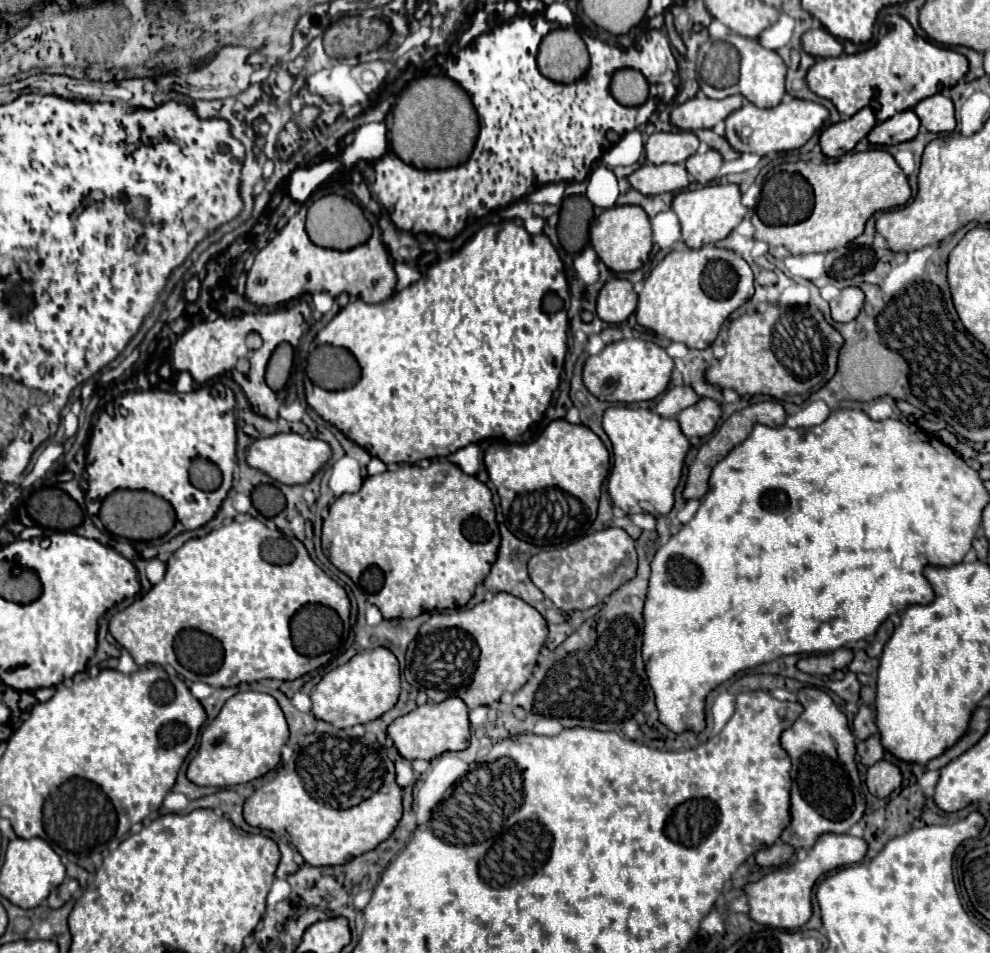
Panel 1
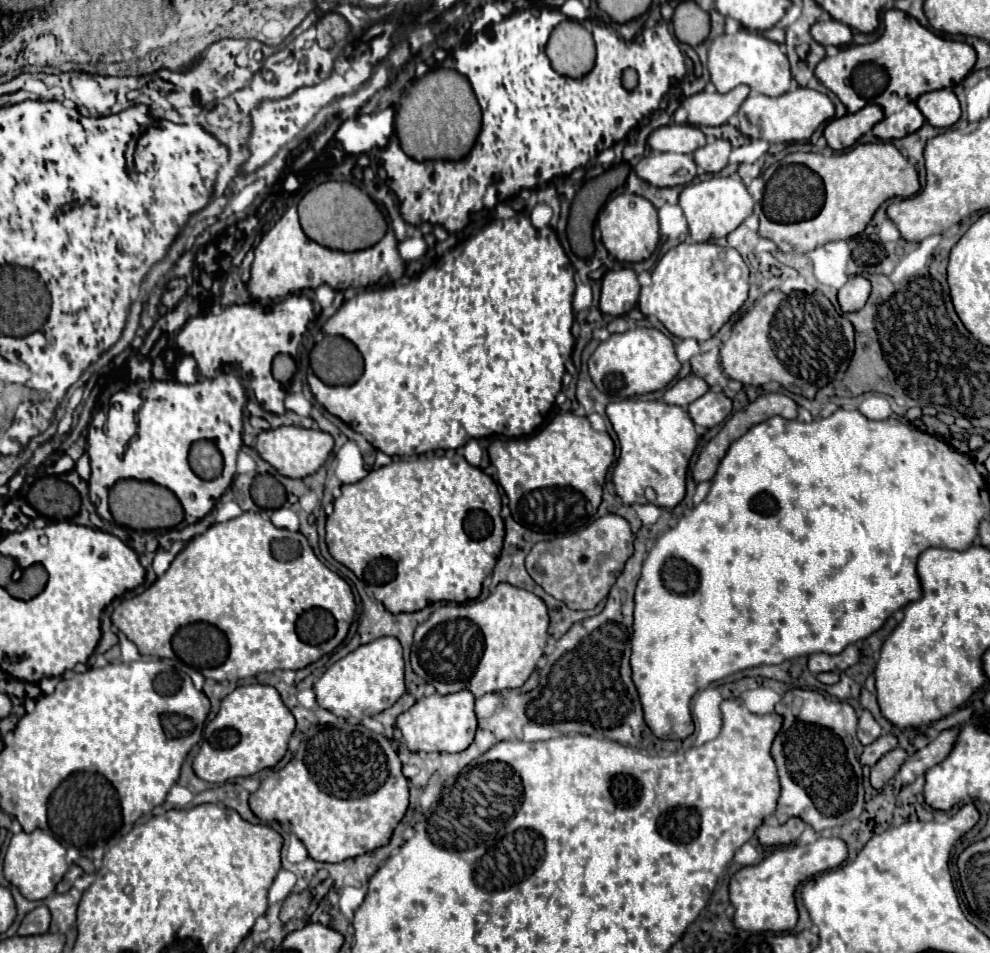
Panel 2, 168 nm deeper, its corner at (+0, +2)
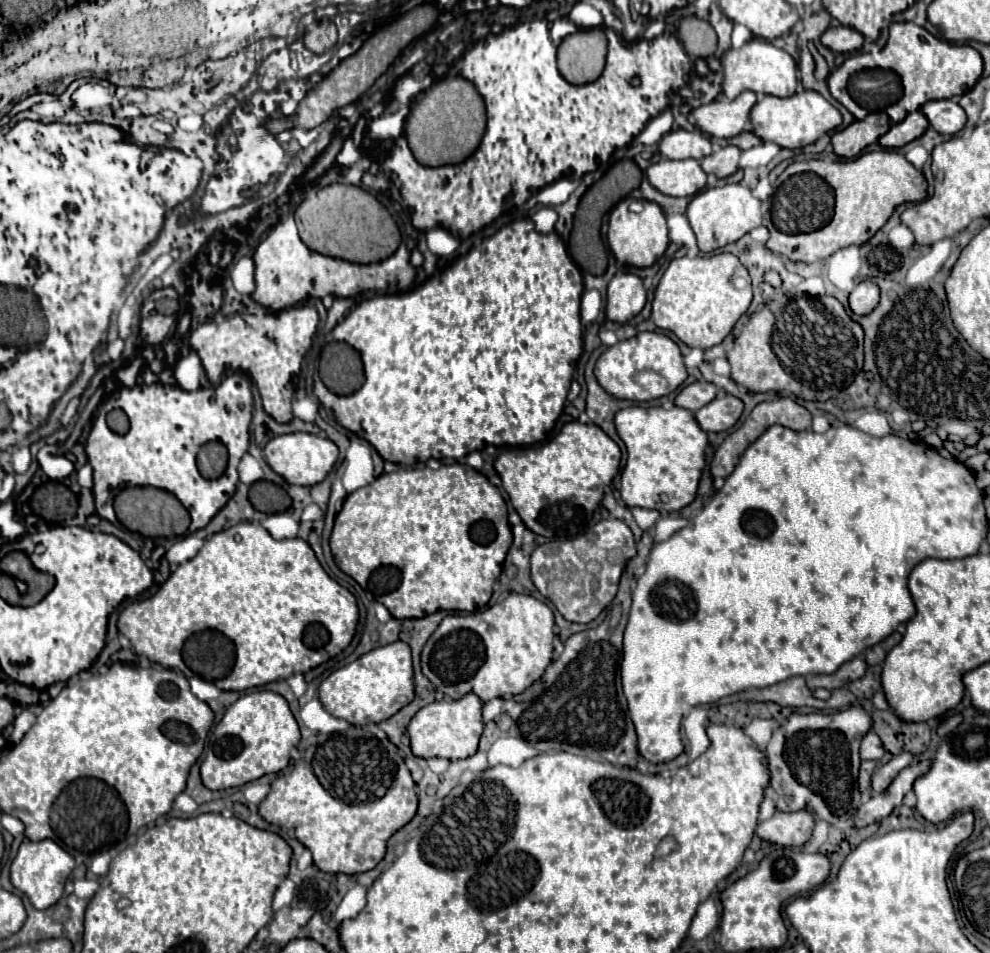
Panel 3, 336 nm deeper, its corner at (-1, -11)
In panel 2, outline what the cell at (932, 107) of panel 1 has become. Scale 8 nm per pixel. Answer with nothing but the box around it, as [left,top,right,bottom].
[916,88,960,128]

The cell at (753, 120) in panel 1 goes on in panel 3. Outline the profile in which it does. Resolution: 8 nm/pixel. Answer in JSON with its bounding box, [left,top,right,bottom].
[751,91,841,149]

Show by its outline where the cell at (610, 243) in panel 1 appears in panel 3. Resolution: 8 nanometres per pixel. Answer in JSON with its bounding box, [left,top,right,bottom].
[607,199,669,267]

